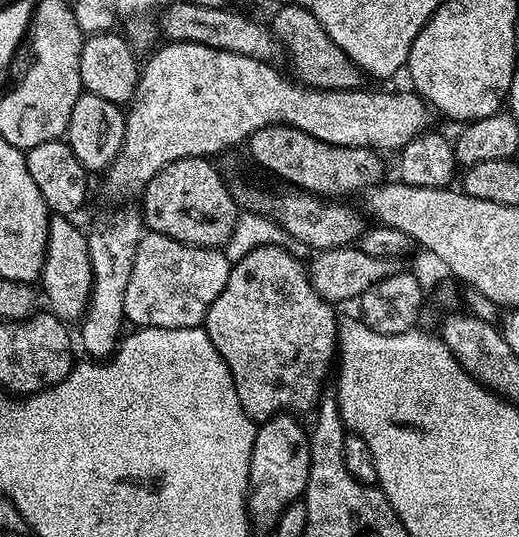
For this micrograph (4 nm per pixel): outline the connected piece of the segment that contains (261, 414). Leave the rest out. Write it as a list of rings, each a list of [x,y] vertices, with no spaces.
[[[270,243],[258,246],[257,249],[250,250],[241,261],[233,263],[230,270],[230,278],[226,278],[226,286],[222,286],[222,294],[214,298],[210,310],[206,314],[202,325],[205,332],[217,347],[219,354],[225,359],[226,366],[229,367],[233,376],[234,388],[238,398],[241,400],[242,410],[251,420],[263,422],[269,416],[279,416],[281,414],[301,414],[300,412],[311,413],[316,405],[320,403],[322,393],[325,391],[324,379],[328,376],[328,371],[333,371],[334,361],[338,356],[338,315],[337,309],[328,301],[323,300],[312,288],[312,283],[308,280],[308,269],[305,261],[300,261],[292,252],[287,252],[279,243]]]

